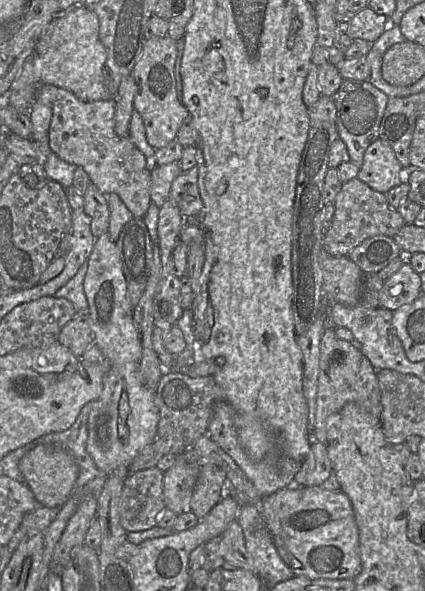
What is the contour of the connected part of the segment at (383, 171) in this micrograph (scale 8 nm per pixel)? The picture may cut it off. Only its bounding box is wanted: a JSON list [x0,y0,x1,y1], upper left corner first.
[357,139,402,194]

